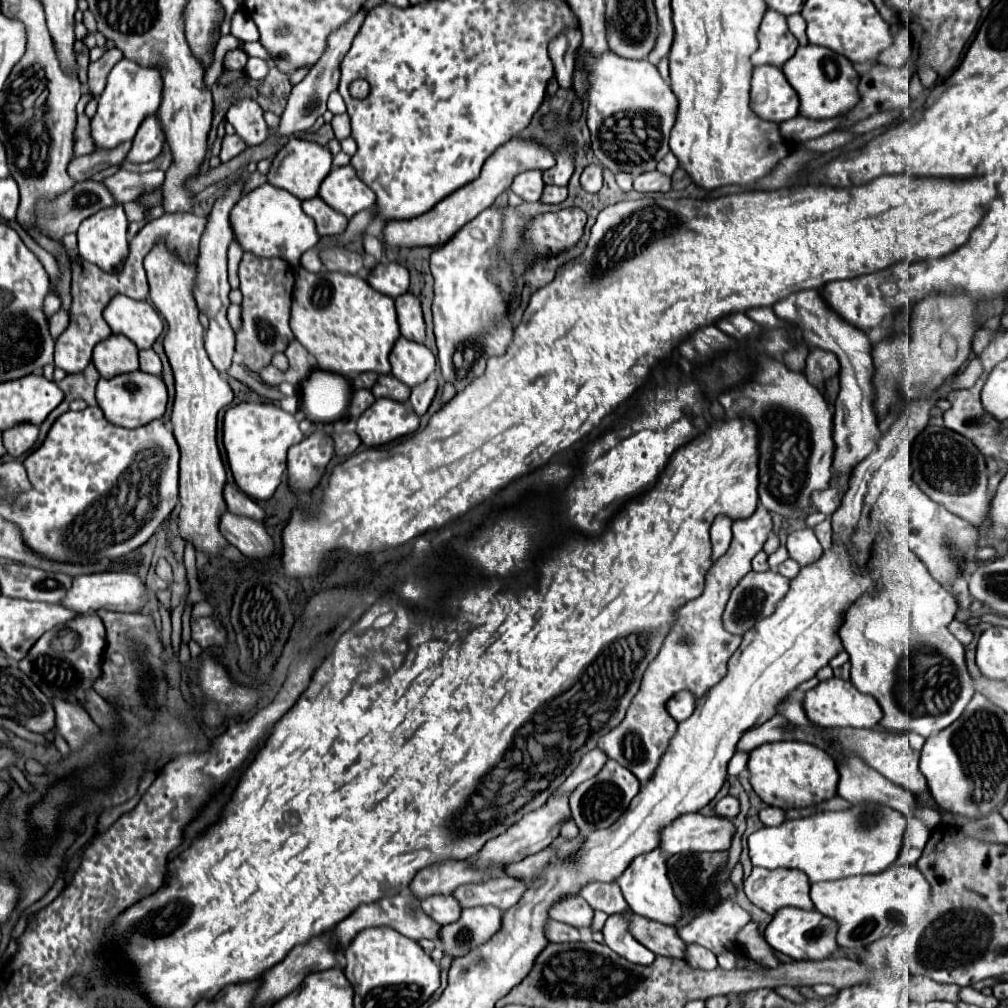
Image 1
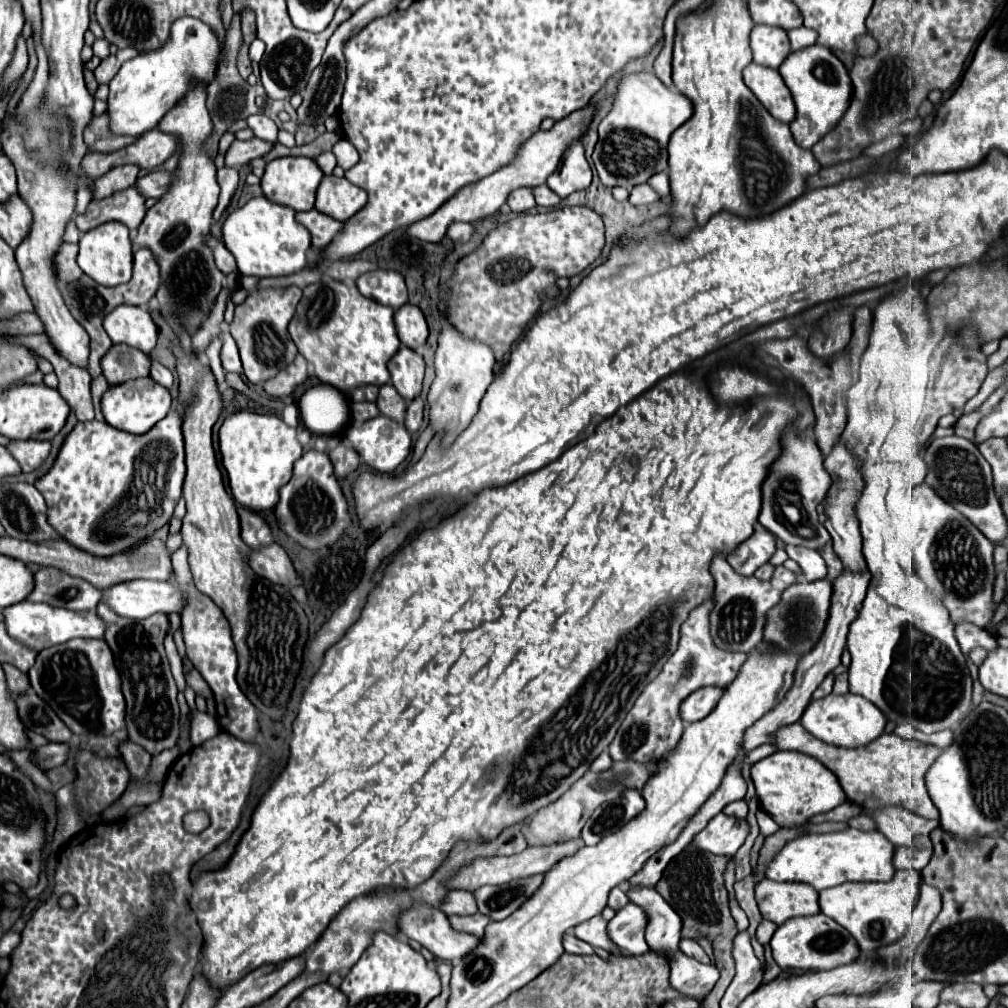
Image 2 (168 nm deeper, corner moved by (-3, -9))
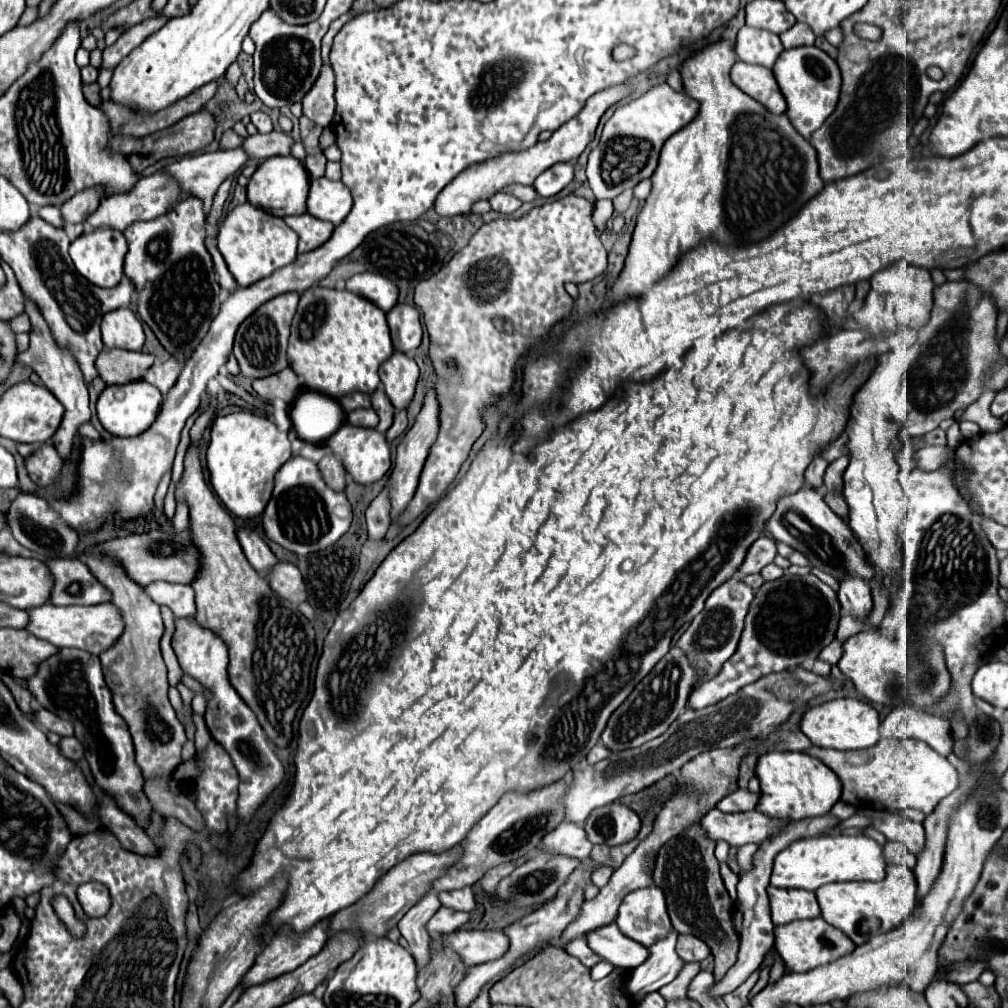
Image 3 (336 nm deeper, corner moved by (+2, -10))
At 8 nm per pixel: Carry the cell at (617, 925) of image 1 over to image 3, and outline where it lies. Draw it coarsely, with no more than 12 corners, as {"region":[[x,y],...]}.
{"region":[[661,888],[625,896],[617,926],[645,946],[673,926]]}

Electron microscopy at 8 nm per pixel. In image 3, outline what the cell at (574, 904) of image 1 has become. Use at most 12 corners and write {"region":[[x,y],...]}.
{"region":[[617,924],[585,938],[599,956],[623,970],[649,958],[643,944],[627,938]]}

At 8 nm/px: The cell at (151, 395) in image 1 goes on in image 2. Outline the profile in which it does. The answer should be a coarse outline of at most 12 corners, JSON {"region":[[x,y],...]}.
{"region":[[150,377],[102,397],[106,423],[142,435],[170,411],[168,389]]}

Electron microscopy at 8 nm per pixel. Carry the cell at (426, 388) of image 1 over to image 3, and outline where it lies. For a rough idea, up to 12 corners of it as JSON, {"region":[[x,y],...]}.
{"region":[[395,412],[391,428],[385,432],[393,442],[407,428],[407,412]]}

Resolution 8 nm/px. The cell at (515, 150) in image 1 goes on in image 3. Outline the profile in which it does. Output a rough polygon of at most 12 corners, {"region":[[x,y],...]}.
{"region":[[631,84],[593,94],[549,140],[465,168],[435,202],[441,216],[575,162]]}

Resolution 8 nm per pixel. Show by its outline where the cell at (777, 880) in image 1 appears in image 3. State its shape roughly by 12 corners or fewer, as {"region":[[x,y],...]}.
{"region":[[767,886],[775,926],[819,916],[809,890]]}

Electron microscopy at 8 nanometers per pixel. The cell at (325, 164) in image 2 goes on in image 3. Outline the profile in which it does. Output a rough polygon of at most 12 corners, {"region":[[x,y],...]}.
{"region":[[323,154],[308,155],[305,168],[311,178],[325,174],[327,158]]}

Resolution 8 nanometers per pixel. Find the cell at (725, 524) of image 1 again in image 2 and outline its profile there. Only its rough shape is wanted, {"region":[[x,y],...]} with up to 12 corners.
{"region":[[714,555],[710,635],[750,653],[782,599],[770,581],[736,575]]}

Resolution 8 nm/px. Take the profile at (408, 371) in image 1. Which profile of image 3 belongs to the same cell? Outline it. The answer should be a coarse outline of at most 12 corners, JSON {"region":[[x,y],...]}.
{"region":[[393,352],[379,368],[387,398],[405,410],[415,394],[419,368]]}

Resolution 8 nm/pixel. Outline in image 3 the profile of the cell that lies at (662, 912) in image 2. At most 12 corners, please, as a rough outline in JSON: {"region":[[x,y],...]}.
{"region":[[677,932],[649,948],[649,960],[631,972],[625,988],[637,1004],[673,982],[683,960]]}

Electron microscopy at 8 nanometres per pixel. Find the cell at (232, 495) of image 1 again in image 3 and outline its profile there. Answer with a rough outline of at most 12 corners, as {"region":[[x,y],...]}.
{"region":[[239,530],[241,548],[259,574],[277,564],[255,532]]}

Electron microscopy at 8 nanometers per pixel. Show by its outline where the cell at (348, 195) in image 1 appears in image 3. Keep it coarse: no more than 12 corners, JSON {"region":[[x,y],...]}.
{"region":[[311,180],[307,212],[339,226],[353,204],[349,188]]}

